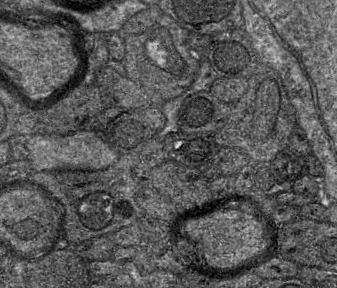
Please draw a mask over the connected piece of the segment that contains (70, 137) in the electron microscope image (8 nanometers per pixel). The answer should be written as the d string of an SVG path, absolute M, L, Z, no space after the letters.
M82 129L66 135L38 132L26 139L32 172L48 171L96 171L114 164L120 157L91 129Z

